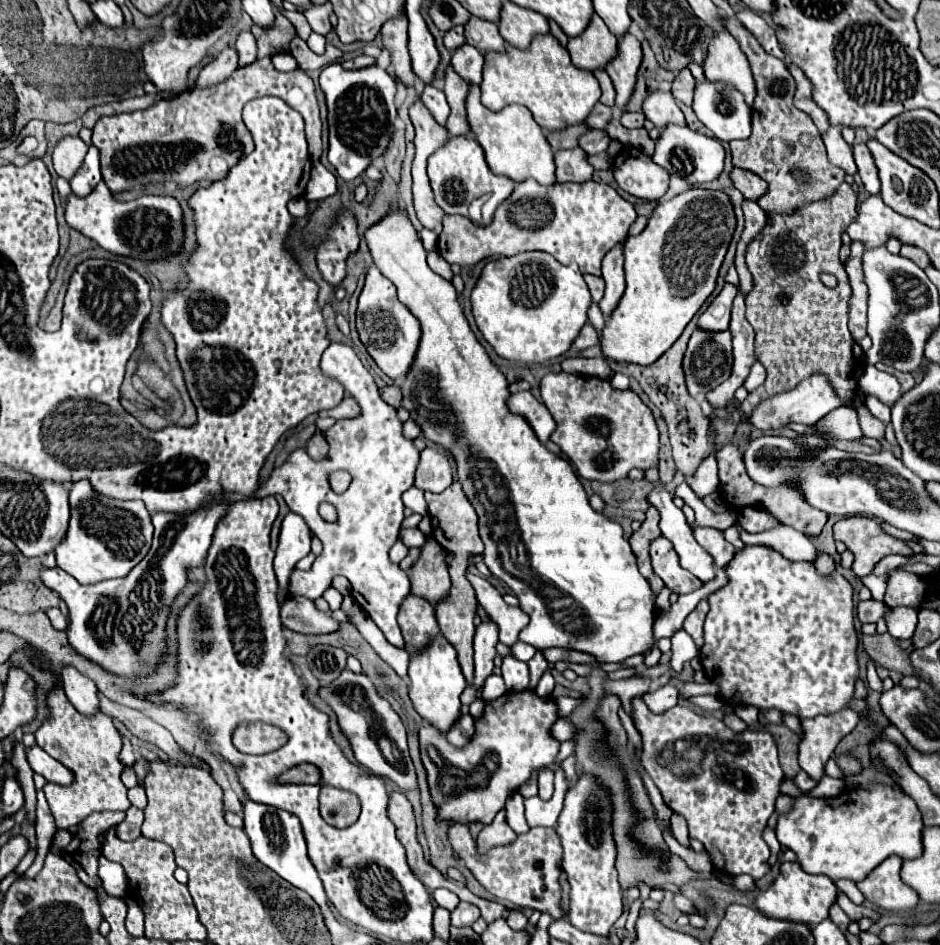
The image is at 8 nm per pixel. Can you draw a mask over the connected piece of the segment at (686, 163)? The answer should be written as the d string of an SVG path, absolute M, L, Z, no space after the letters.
M669 123L665 129L661 129L661 135L655 145L655 153L651 155L653 163L669 171L671 175L683 177L689 185L699 185L699 183L709 183L719 177L723 171L723 161L725 161L725 149L717 139L705 137L697 131L691 131L689 127L673 125Z

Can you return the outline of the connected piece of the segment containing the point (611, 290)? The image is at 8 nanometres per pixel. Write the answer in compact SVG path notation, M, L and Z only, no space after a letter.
M617 243L603 259L603 279L605 279L605 295L599 301L599 307L605 317L611 315L615 305L619 303L625 291L625 277L623 277L623 243Z

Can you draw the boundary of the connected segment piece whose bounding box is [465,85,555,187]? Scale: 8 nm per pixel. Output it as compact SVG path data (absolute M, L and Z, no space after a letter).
M471 85L467 99L467 123L477 139L477 143L483 147L485 161L489 169L495 175L507 175L513 181L523 181L527 177L533 177L539 181L539 185L553 185L555 183L555 165L553 165L553 149L547 143L543 129L531 119L531 113L527 107L519 105L507 105L501 111L489 111L479 101L479 87Z

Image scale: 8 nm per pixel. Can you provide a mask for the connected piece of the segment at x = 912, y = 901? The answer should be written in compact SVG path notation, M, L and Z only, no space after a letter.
M891 855L879 863L863 881L859 881L857 887L865 899L883 909L913 909L919 897L915 895L915 889L907 887L899 879L901 863L903 861L897 855Z

